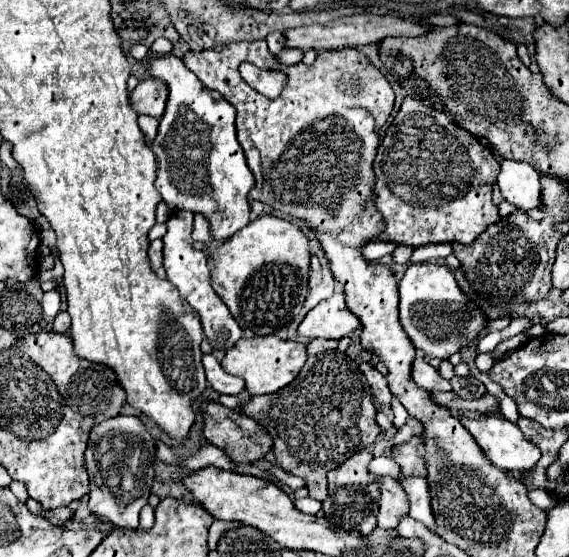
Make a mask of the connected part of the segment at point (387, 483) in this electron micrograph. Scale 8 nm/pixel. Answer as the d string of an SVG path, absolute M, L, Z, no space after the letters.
M382 477L380 483L382 499L380 499L380 511L378 511L378 525L382 529L396 529L400 519L408 515L410 501L402 485L390 477Z

